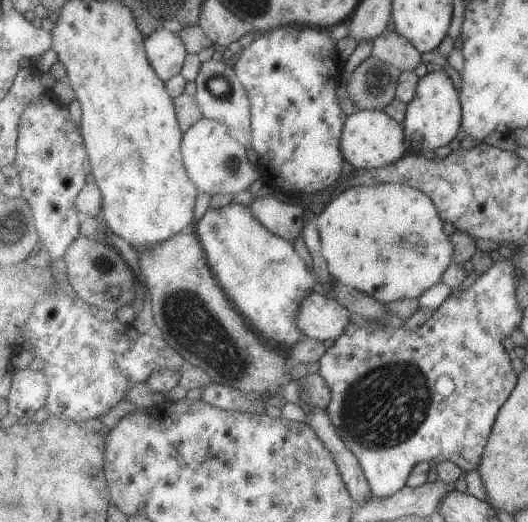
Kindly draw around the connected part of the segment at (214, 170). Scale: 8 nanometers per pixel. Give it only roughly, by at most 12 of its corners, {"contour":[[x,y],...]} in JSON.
{"contour":[[200,119],[183,138],[199,193],[231,194],[262,181],[228,125]]}

